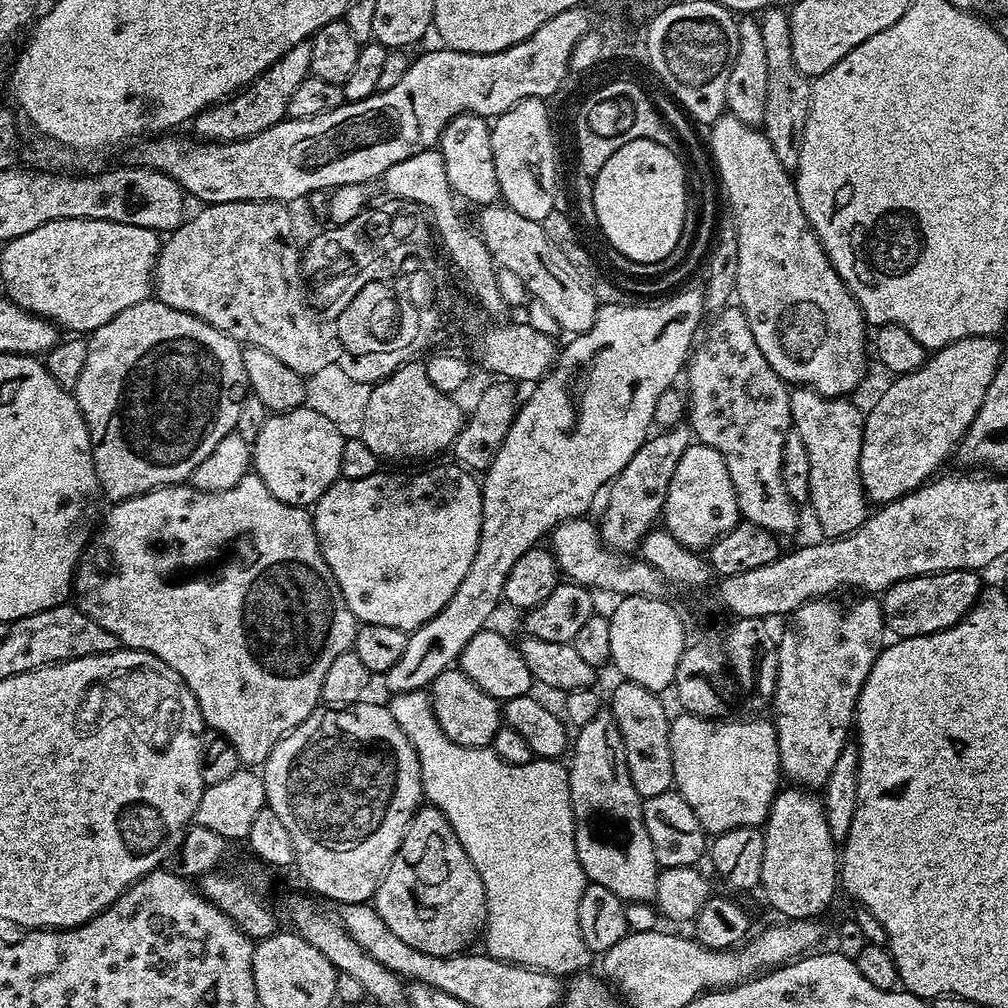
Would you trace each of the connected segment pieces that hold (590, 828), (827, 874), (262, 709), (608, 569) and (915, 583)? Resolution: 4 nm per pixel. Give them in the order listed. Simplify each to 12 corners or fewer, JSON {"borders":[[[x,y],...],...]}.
{"borders":[[[602,708],[568,762],[585,877],[653,903],[660,867]],[[777,791],[762,825],[760,888],[811,920],[838,892],[824,805]],[[255,474],[117,500],[75,607],[241,765],[358,627]],[[588,518],[550,533],[571,583],[613,597],[660,596],[646,561],[605,547]],[[963,568],[885,588],[897,637],[954,626],[976,605],[981,573]]]}

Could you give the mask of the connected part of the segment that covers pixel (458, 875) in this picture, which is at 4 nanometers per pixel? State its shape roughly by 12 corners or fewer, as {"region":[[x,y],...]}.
{"region":[[437,808],[413,816],[374,907],[406,946],[458,956],[482,878]]}

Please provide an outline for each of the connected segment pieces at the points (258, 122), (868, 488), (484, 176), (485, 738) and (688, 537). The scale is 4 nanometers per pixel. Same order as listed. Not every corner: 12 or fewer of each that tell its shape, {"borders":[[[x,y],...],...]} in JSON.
{"borders":[[[311,43],[286,50],[239,92],[203,108],[204,142],[245,140],[288,116],[312,71]],[[996,336],[935,349],[867,409],[873,505],[931,481],[994,382]],[[455,116],[438,149],[457,197],[501,199],[492,130],[483,116]],[[459,667],[430,686],[442,734],[489,747],[502,704]],[[694,442],[666,490],[663,527],[707,550],[741,520],[724,455]]]}

